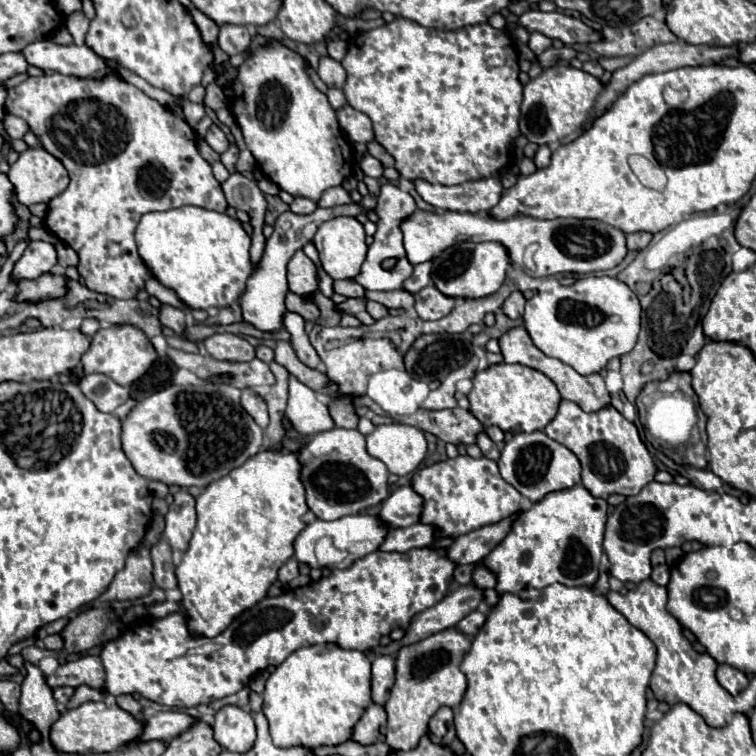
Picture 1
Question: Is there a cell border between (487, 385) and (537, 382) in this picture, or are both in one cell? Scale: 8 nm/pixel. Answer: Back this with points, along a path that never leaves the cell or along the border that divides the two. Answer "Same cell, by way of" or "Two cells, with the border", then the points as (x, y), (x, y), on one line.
Same cell, by way of (501, 409)

